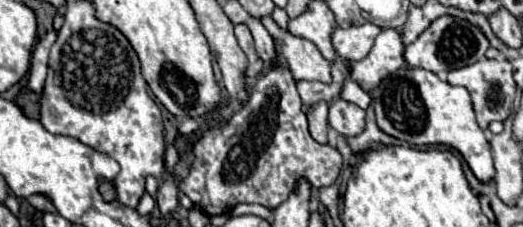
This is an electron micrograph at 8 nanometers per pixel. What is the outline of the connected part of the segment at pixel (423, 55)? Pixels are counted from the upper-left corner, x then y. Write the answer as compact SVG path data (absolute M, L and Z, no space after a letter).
M441 16L441 20L435 20L413 44L405 46L403 58L409 64L407 68L425 68L429 72L441 74L441 72L451 72L455 68L463 68L469 64L475 64L477 60L485 58L485 50L489 48L487 38L475 28L473 24L451 18L451 16Z

